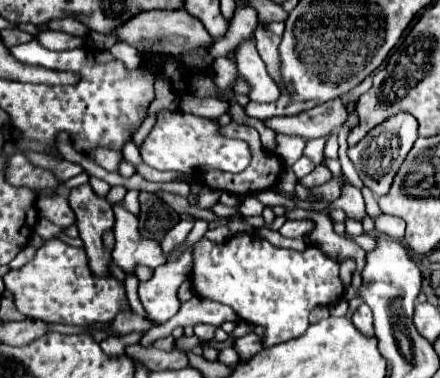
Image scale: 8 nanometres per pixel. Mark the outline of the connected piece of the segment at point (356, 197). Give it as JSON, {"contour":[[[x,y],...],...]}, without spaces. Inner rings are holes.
{"contour":[[[347,180],[343,182],[343,196],[337,198],[331,208],[341,208],[345,210],[347,216],[353,216],[357,220],[361,220],[365,216],[365,204],[363,204],[363,196],[357,188],[353,188]]]}

